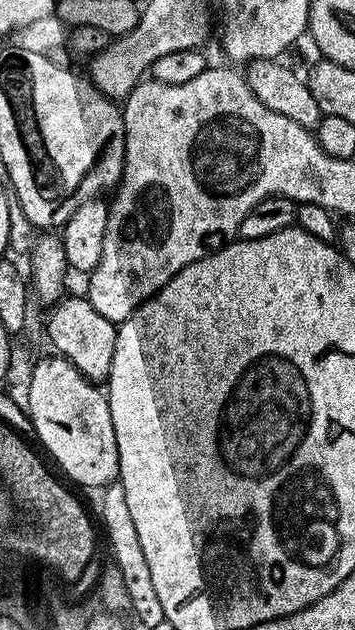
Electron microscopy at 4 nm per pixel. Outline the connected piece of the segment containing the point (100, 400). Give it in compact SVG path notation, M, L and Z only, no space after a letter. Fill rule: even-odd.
M51 358L35 360L26 404L41 445L52 454L65 477L73 479L78 486L103 489L115 484L120 473L118 441L114 437L107 394L68 359Z

